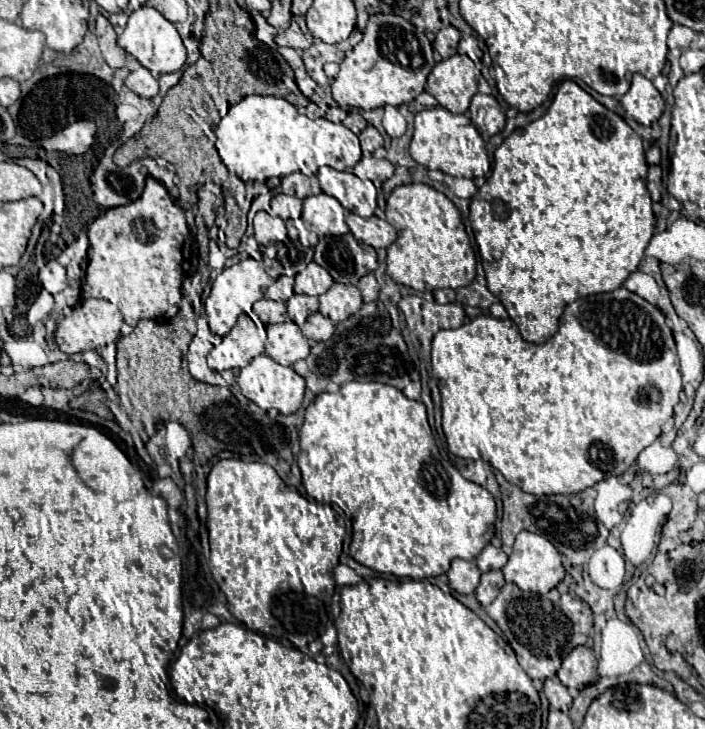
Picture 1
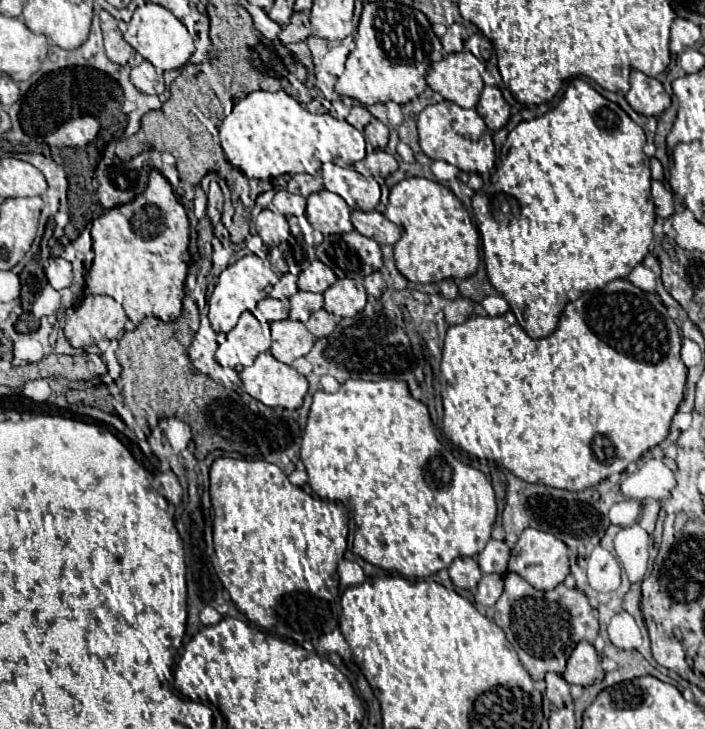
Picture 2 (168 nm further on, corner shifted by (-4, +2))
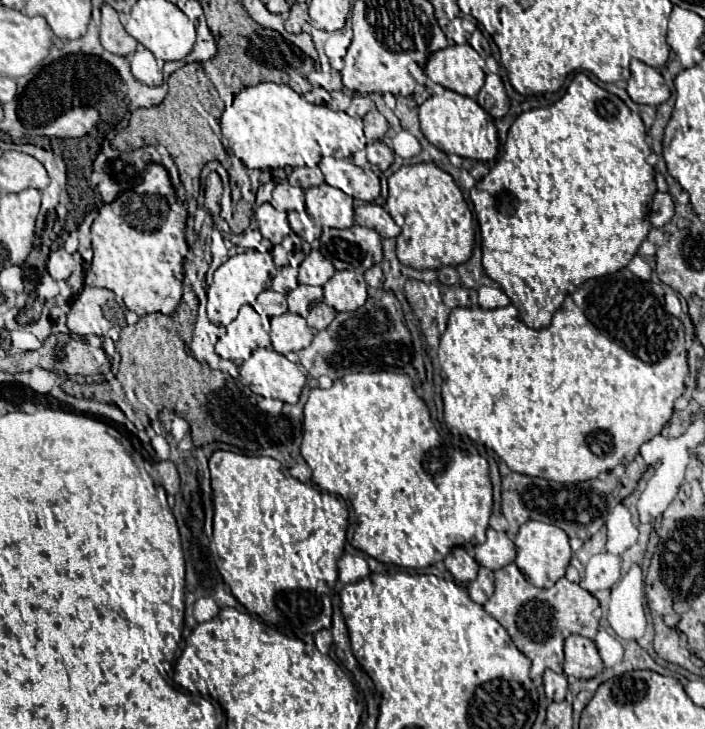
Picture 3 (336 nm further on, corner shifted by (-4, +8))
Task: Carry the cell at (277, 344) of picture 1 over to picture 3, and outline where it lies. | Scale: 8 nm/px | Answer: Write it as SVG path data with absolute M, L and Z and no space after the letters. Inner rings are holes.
M281 314L271 318L271 344L279 354L299 352L313 342L315 332L299 314Z

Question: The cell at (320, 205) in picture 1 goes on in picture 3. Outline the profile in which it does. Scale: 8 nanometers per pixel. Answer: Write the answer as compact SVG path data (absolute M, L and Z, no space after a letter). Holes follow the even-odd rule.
M329 184L307 188L305 204L323 228L351 228L355 224L354 199Z

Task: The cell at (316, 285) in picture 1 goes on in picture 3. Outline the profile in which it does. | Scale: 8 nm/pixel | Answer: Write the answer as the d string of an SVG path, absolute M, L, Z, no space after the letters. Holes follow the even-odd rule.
M313 250L299 266L299 282L311 286L323 286L335 274L333 264L321 256L319 250Z

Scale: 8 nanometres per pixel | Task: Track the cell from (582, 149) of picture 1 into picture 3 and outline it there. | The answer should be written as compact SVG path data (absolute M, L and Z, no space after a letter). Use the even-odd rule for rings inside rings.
M575 74L573 82L567 88L567 94L559 102L555 102L553 106L547 106L547 108L529 110L529 112L523 112L517 116L517 120L509 128L503 156L497 160L497 164L490 169L489 174L473 186L473 190L470 191L470 199L473 203L476 220L479 222L479 230L481 230L483 270L491 280L495 280L503 288L503 292L509 296L511 304L519 310L523 322L529 328L539 330L539 328L549 326L555 310L563 304L565 296L573 294L575 288L579 288L589 278L599 278L599 276L613 274L613 272L625 268L627 262L635 256L639 244L647 238L647 234L651 230L649 210L651 210L651 200L653 200L653 194L657 192L657 188L655 188L653 166L647 162L651 148L647 146L645 136L647 134L645 134L643 120L639 118L639 114L631 112L623 104L621 98L599 88L585 74Z

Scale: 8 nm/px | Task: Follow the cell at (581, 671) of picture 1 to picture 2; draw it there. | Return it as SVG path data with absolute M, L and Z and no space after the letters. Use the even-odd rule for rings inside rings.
M579 642L567 660L567 670L563 678L569 684L591 686L597 680L603 680L601 670L601 656L589 642Z

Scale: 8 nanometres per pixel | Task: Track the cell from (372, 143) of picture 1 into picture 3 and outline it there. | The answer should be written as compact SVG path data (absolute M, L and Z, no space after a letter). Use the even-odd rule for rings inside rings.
M371 110L363 116L363 122L365 122L365 136L369 142L373 140L381 140L389 128L387 120L383 114L379 114L377 110Z

